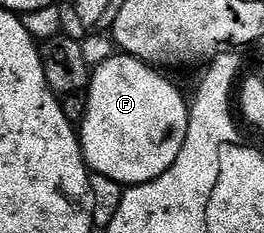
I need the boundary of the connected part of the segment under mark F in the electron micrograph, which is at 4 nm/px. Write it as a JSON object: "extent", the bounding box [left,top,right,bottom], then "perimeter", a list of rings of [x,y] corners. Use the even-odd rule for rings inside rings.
{"extent":[80,52,190,188],"perimeter":[[[122,52],[117,56],[109,58],[104,64],[93,67],[90,75],[90,84],[85,91],[86,95],[86,115],[80,123],[80,141],[82,144],[82,154],[86,157],[86,165],[95,175],[98,174],[102,178],[107,178],[110,182],[119,182],[119,187],[129,188],[139,186],[145,182],[151,182],[160,177],[164,172],[168,172],[168,168],[172,168],[172,164],[176,164],[176,156],[180,156],[180,148],[184,148],[184,140],[188,136],[188,124],[190,123],[190,107],[188,98],[181,94],[168,79],[165,73],[159,72],[155,67],[141,62],[139,58],[132,58],[129,54]]]}

